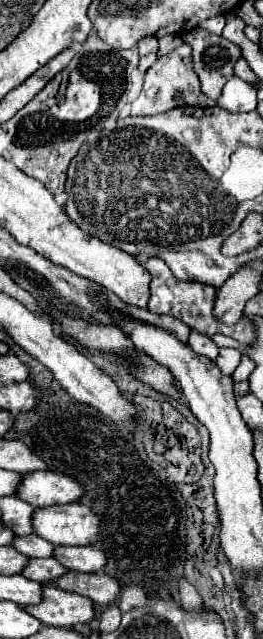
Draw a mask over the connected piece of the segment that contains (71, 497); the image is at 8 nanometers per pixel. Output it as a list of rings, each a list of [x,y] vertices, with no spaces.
[[[35,471],[23,477],[17,497],[35,507],[79,503],[85,497],[85,487],[73,477],[53,471]]]

